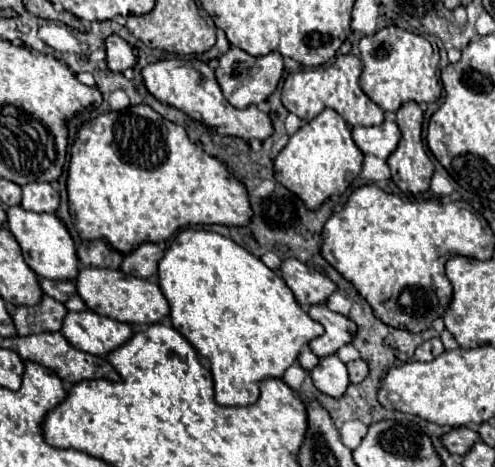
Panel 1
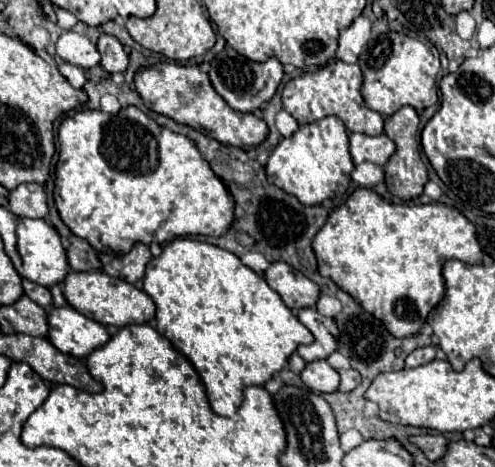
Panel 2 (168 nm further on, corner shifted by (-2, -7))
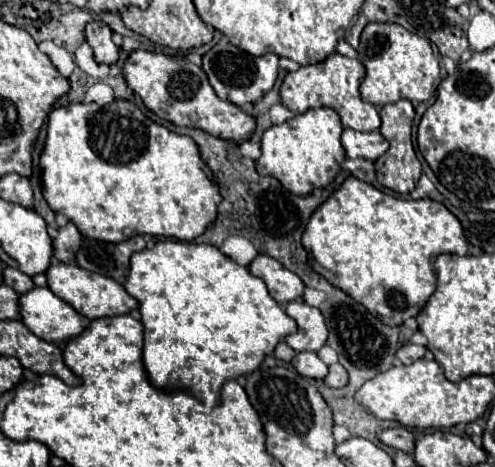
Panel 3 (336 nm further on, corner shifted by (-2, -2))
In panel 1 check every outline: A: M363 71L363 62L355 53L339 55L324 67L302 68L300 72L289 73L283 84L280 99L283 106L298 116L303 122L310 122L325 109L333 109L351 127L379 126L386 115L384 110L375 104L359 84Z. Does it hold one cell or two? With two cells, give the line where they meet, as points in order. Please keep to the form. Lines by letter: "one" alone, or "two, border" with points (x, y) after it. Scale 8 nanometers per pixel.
A: one

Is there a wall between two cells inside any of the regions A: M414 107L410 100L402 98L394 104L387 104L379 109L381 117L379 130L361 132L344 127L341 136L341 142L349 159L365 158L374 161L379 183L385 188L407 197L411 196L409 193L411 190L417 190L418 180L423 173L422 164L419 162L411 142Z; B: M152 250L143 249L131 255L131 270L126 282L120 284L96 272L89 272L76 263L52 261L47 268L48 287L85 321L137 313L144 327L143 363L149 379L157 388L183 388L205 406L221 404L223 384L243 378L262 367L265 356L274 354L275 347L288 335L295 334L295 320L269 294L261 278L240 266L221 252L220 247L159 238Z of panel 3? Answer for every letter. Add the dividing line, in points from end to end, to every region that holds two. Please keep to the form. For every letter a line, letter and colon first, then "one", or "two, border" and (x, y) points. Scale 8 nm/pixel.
A: two, border (379, 130), (388, 147), (374, 161)
B: two, border (121, 285), (138, 302), (137, 312)

